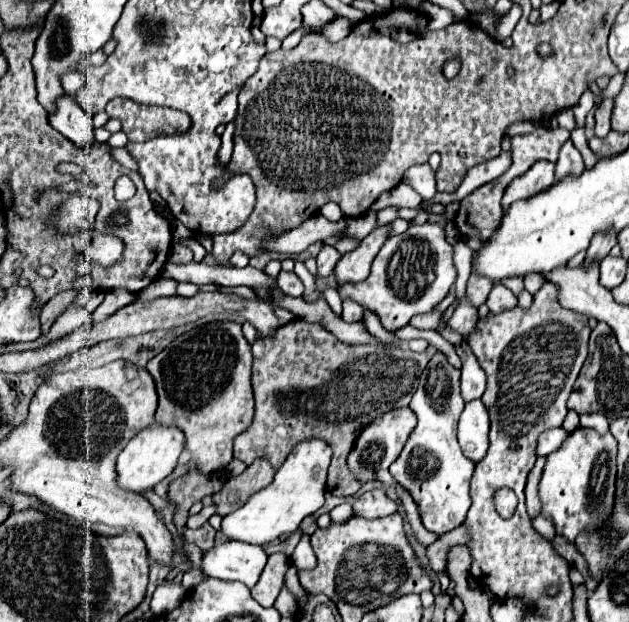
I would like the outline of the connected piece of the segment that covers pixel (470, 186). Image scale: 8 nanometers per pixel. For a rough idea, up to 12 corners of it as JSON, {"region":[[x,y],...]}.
{"region":[[511,152],[473,166],[457,192],[437,192],[425,207],[447,206],[499,178],[511,164]]}

